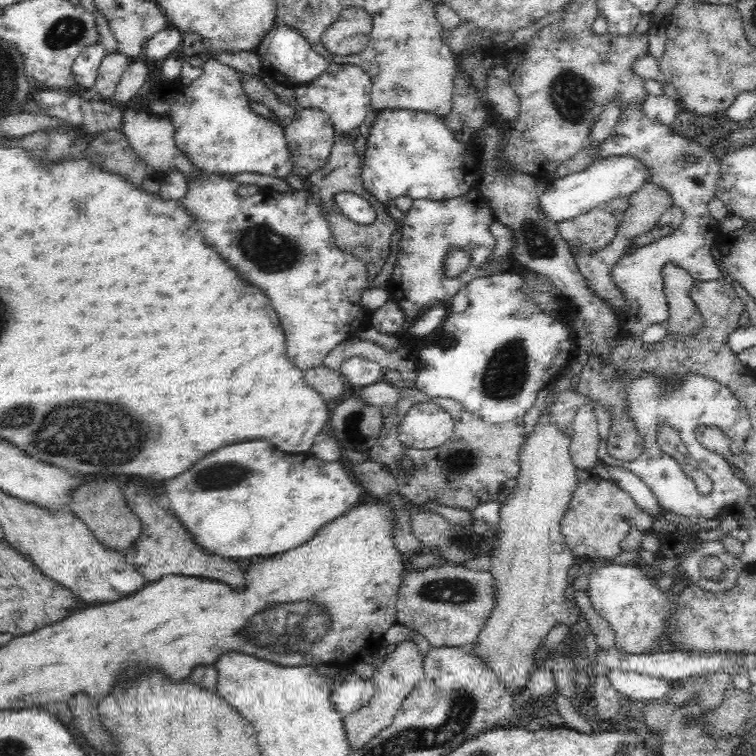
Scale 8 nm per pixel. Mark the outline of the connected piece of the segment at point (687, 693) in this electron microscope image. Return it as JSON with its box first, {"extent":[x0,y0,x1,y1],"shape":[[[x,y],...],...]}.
{"extent":[664,673,733,710],"shape":[[[708,673],[704,676],[691,676],[675,681],[670,692],[664,696],[675,704],[684,704],[690,696],[701,698],[701,708],[710,710],[722,700],[722,692],[733,686],[728,673]]]}

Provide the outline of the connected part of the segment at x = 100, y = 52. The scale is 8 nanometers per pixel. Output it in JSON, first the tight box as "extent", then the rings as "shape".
{"extent":[73,43,108,90],"shape":[[[101,43],[88,47],[80,52],[74,61],[73,78],[79,86],[92,90],[99,73],[100,63],[108,54]]]}

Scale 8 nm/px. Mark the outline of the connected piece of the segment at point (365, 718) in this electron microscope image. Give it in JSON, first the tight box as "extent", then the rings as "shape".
{"extent":[342,641,425,752],"shape":[[[414,641],[402,642],[396,646],[393,652],[388,654],[386,659],[377,662],[372,676],[375,683],[375,691],[369,703],[359,711],[342,716],[344,733],[346,733],[350,752],[356,752],[362,745],[368,744],[372,737],[388,728],[406,697],[425,677],[422,653],[420,653],[415,643]]]}

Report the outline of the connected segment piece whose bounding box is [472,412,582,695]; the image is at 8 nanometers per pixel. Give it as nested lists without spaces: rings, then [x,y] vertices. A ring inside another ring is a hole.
[[[548,412],[538,420],[530,438],[521,446],[519,452],[520,466],[517,476],[517,485],[507,496],[505,503],[500,508],[500,523],[497,524],[500,536],[498,544],[492,549],[490,560],[492,568],[493,588],[495,588],[495,607],[489,614],[488,622],[481,628],[478,636],[478,646],[474,648],[472,654],[483,660],[488,668],[494,670],[499,676],[500,683],[507,688],[509,694],[524,690],[528,684],[528,672],[534,668],[534,650],[540,646],[542,638],[548,634],[552,624],[562,622],[566,626],[574,627],[579,617],[582,617],[580,610],[577,610],[574,603],[564,596],[566,590],[566,579],[572,566],[579,563],[571,548],[566,548],[564,538],[562,538],[560,523],[567,506],[572,499],[572,492],[576,490],[577,466],[571,459],[569,448],[571,440],[568,439],[560,428],[552,426],[548,422]]]

